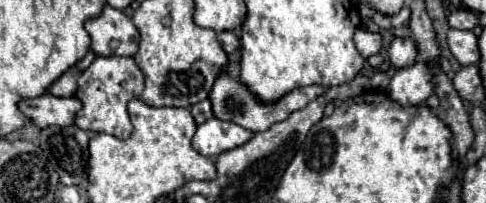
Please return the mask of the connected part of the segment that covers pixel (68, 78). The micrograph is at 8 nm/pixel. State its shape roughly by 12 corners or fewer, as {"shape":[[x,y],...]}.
{"shape":[[89,50],[85,58],[73,64],[51,86],[53,96],[73,96],[77,76],[95,60]]}

